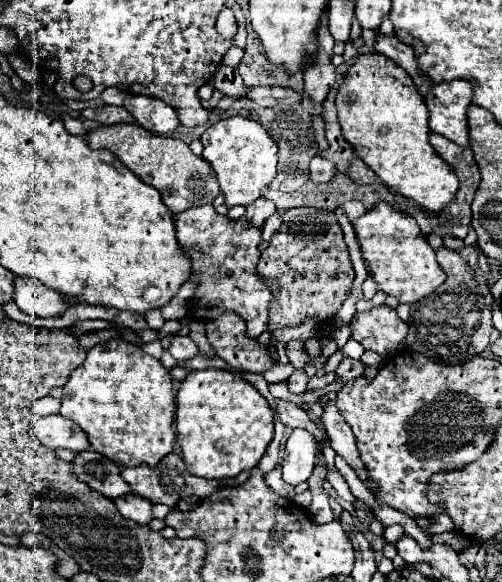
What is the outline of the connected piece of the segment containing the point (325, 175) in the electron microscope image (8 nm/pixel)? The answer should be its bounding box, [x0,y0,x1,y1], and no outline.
[309,157,335,183]

